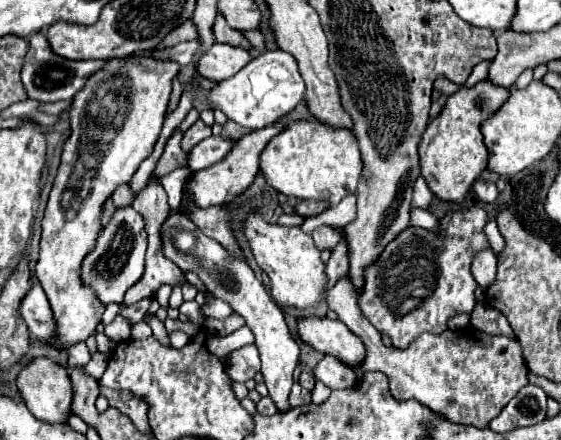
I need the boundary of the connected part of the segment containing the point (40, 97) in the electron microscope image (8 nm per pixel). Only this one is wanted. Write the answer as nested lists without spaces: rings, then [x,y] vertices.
[[[43,32],[31,34],[31,38],[27,38],[27,44],[29,44],[29,50],[25,54],[25,62],[21,68],[21,82],[27,90],[27,98],[37,102],[71,100],[75,92],[83,88],[83,84],[93,74],[93,70],[99,70],[105,64],[105,62],[87,62],[87,60],[71,62],[65,58],[59,58],[57,54],[51,54],[51,48],[47,46],[47,38]]]

